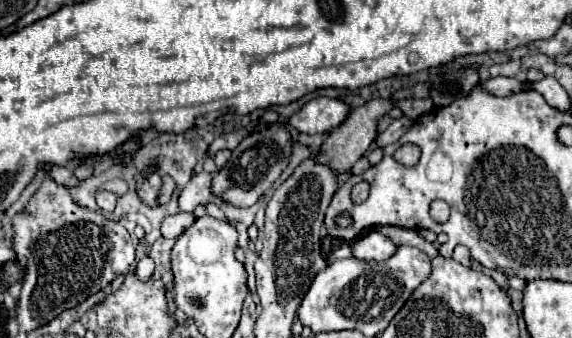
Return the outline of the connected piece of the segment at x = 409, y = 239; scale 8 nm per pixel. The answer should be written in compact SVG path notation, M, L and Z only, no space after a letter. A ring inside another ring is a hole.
M376 227L380 233L384 233L386 237L390 237L396 245L412 245L418 247L420 251L424 251L428 257L436 257L436 249L432 247L432 243L428 243L426 239L422 239L418 235L416 229L404 229L404 227Z

